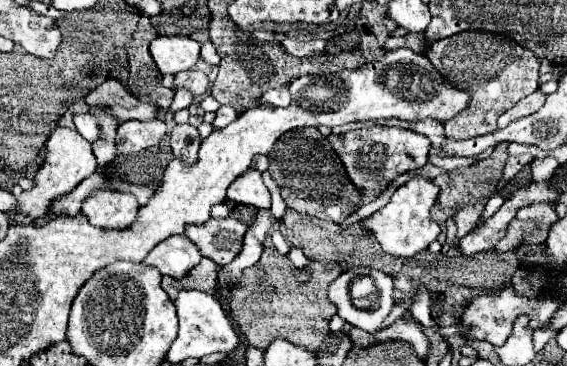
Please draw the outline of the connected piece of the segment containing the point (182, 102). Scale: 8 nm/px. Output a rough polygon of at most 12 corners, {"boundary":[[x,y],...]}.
{"boundary":[[190,91],[175,92],[170,110],[175,113],[188,108],[194,97]]}

